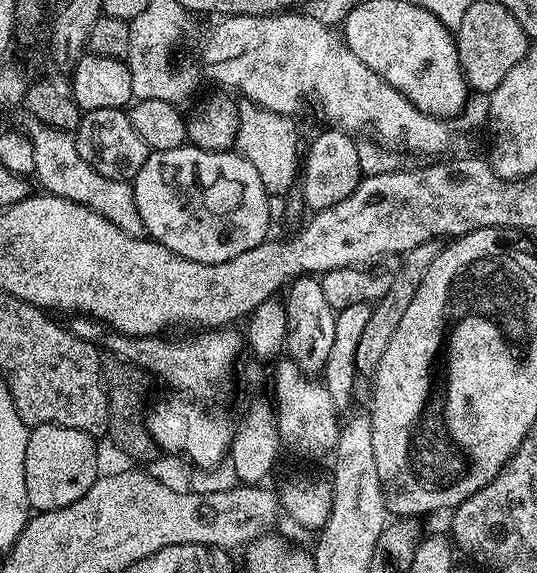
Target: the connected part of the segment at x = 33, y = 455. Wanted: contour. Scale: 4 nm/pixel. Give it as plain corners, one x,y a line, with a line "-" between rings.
37,425
29,432
24,479
28,504
33,510
61,509
86,495
98,476
92,466
92,441
89,434
61,425

